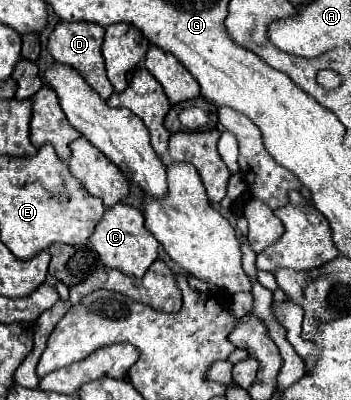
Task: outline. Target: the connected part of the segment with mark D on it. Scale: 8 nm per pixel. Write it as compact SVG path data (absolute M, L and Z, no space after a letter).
M59 20L59 22L55 24L51 36L49 36L47 50L49 50L49 54L51 54L55 60L77 68L79 74L87 80L87 84L89 84L103 100L107 100L107 98L113 94L113 86L111 86L107 74L105 74L105 64L103 64L103 56L101 56L103 34L105 34L105 28L99 26L99 24Z

